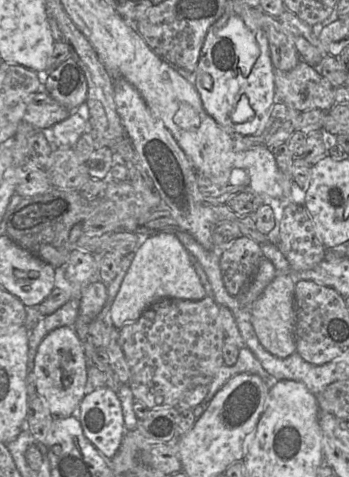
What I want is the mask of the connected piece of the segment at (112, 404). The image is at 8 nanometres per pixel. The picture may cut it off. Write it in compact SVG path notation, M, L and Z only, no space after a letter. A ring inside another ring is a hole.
M106 386L88 392L72 415L79 419L85 437L105 458L112 459L126 432L117 392Z

